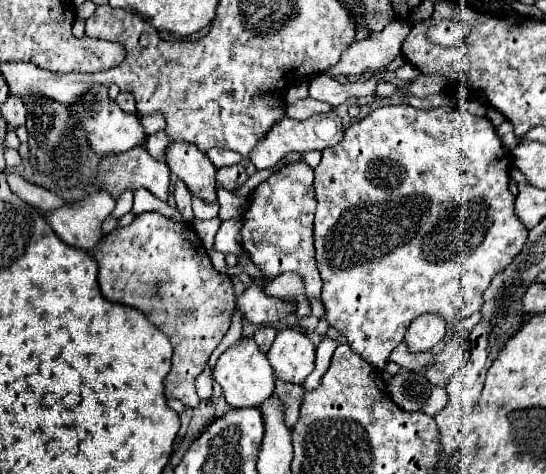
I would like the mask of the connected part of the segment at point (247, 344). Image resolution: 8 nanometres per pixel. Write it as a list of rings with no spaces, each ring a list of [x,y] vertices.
[[[239,340],[237,344],[229,346],[219,356],[213,378],[223,388],[223,396],[227,400],[227,404],[231,404],[233,408],[259,408],[273,394],[273,384],[275,384],[273,368],[271,368],[267,356],[259,352],[259,348],[255,346],[253,340]]]

